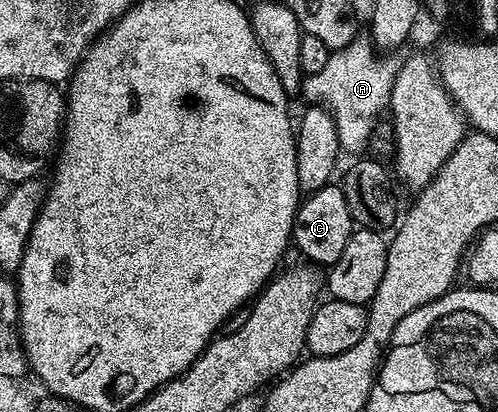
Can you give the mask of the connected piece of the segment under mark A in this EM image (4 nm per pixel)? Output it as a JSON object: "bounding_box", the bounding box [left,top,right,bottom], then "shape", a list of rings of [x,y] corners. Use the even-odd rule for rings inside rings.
{"bounding_box":[302,38,399,153],"shape":[[[356,38],[349,42],[349,46],[334,49],[324,68],[303,81],[302,95],[311,99],[308,101],[318,102],[331,113],[337,126],[339,147],[344,153],[362,153],[366,149],[376,124],[381,120],[379,112],[386,113],[391,103],[399,64],[382,60],[378,55],[382,56],[370,39]]]}

